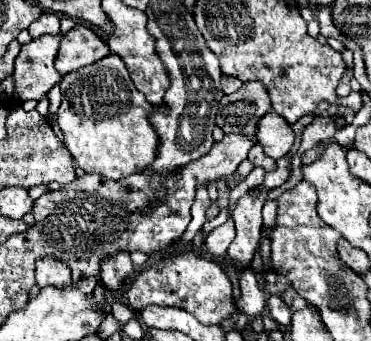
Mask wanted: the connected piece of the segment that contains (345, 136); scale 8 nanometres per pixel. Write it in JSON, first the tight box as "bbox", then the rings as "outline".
{"bbox":[330,126,354,148],"outline":[[[346,126],[346,128],[342,128],[340,132],[336,132],[330,140],[336,140],[342,148],[350,148],[352,146],[352,140],[354,140],[354,132],[352,132],[352,126]]]}

